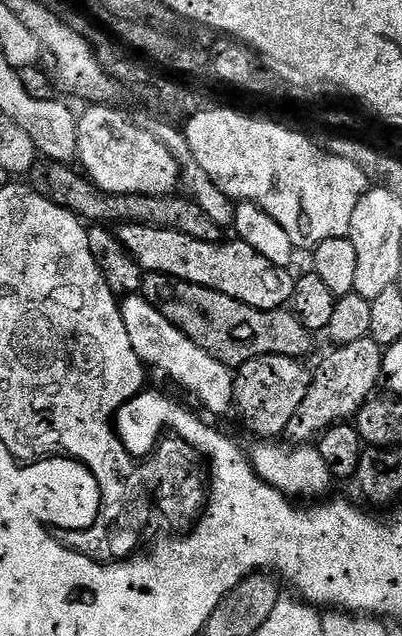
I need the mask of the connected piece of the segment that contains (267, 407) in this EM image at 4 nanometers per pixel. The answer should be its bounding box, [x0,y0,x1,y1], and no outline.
[233,354,311,440]

